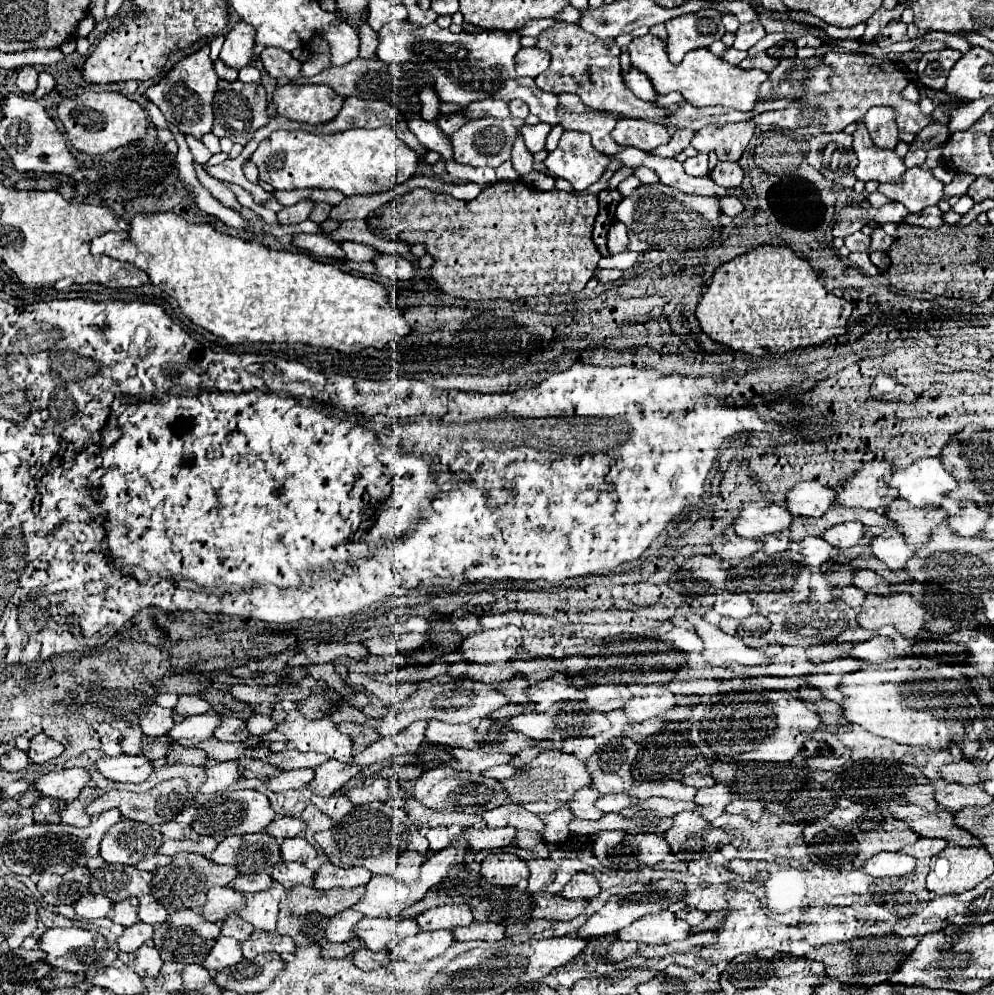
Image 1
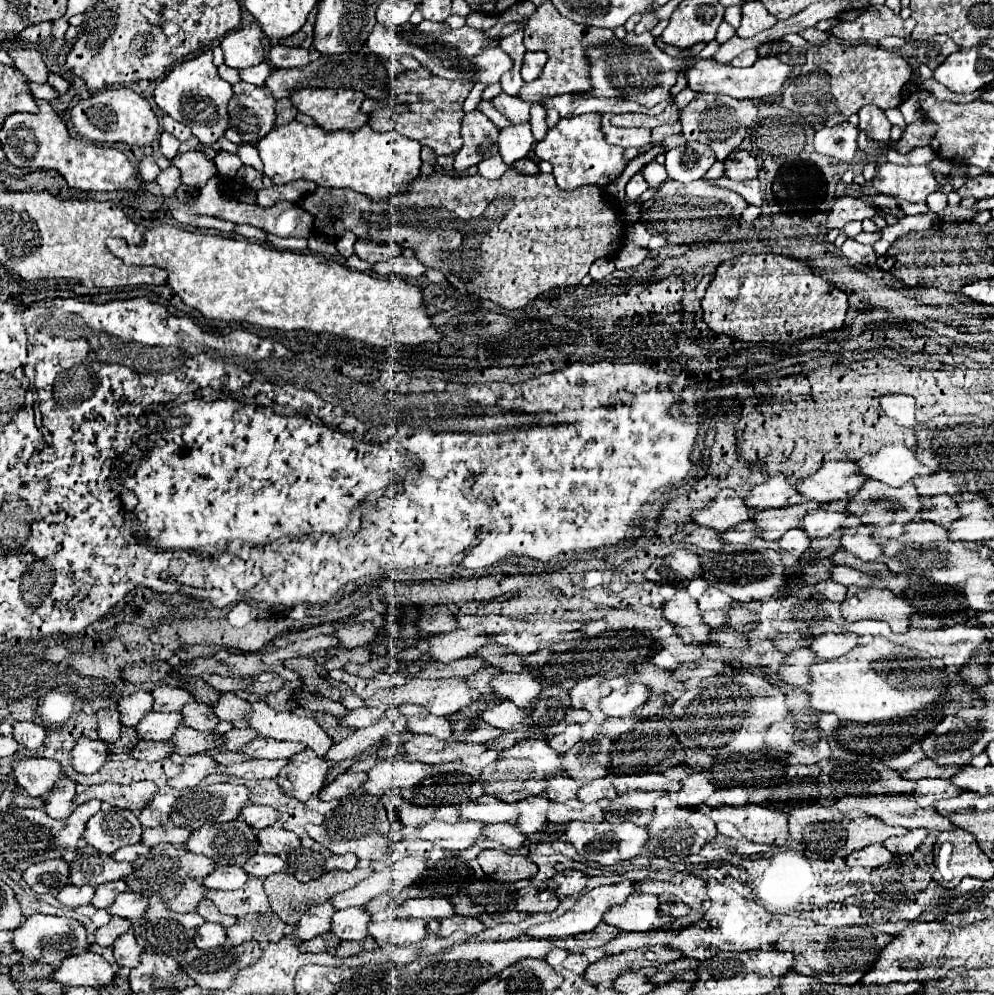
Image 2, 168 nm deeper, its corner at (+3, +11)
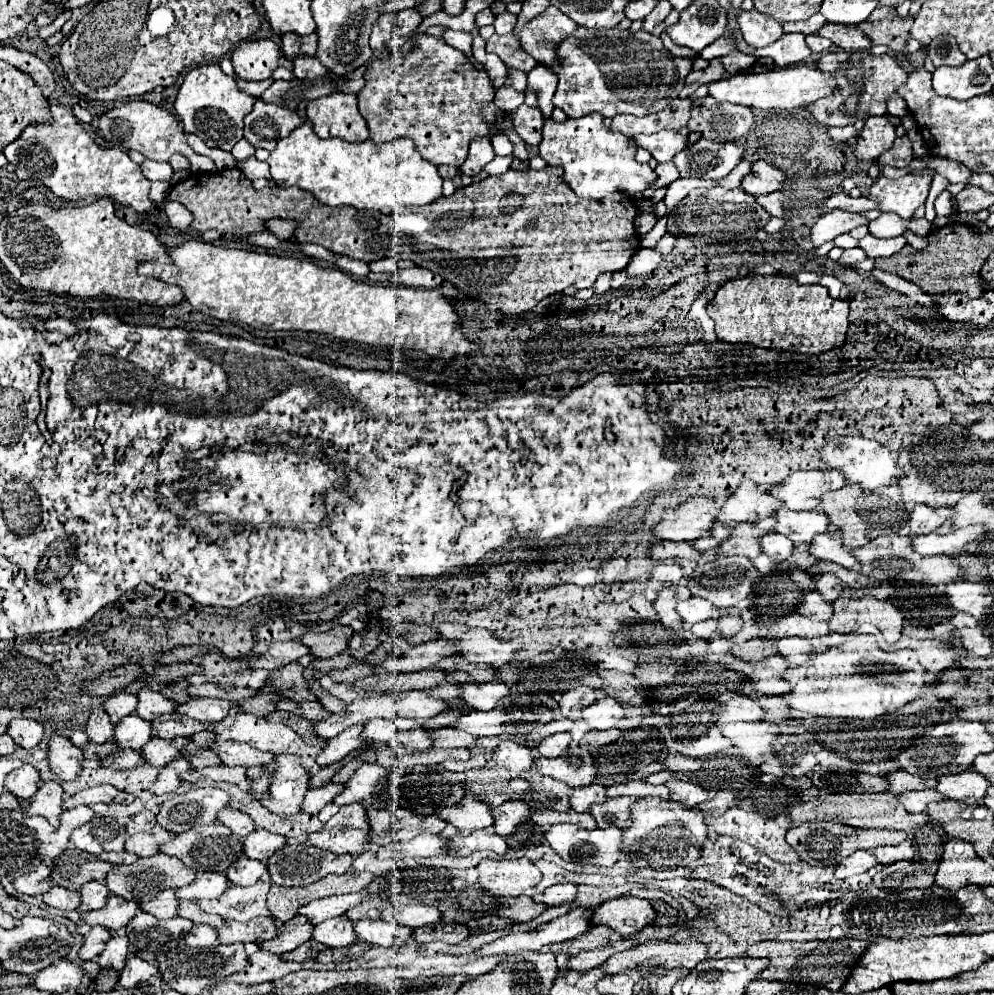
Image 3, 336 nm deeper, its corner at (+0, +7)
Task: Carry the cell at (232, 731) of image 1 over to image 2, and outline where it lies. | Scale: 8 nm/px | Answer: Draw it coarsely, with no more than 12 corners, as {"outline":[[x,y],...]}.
{"outline":[[185,704],[183,724],[195,730],[213,732],[219,718],[211,706]]}

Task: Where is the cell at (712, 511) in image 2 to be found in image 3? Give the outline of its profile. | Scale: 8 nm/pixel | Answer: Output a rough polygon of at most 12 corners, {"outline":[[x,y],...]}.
{"outline":[[692,498],[664,512],[662,540],[696,540],[716,524],[712,502]]}

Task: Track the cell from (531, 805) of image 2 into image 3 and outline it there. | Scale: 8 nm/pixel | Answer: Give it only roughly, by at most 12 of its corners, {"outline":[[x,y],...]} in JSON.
{"outline":[[522,800],[494,808],[494,832],[508,836],[530,820]]}

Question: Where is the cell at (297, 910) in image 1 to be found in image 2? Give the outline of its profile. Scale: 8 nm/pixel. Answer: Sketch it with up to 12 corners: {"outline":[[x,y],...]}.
{"outline":[[333,870],[307,884],[289,872],[265,878],[273,912],[289,926],[373,870]]}

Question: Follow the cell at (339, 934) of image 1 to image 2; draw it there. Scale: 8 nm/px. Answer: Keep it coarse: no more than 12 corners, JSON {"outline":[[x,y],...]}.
{"outline":[[309,906],[293,926],[299,940],[329,932],[333,906]]}

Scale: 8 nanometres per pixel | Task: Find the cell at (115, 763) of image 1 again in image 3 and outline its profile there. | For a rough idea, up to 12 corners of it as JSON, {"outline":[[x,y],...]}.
{"outline":[[64,736],[50,740],[50,768],[60,780],[82,772],[84,752]]}

